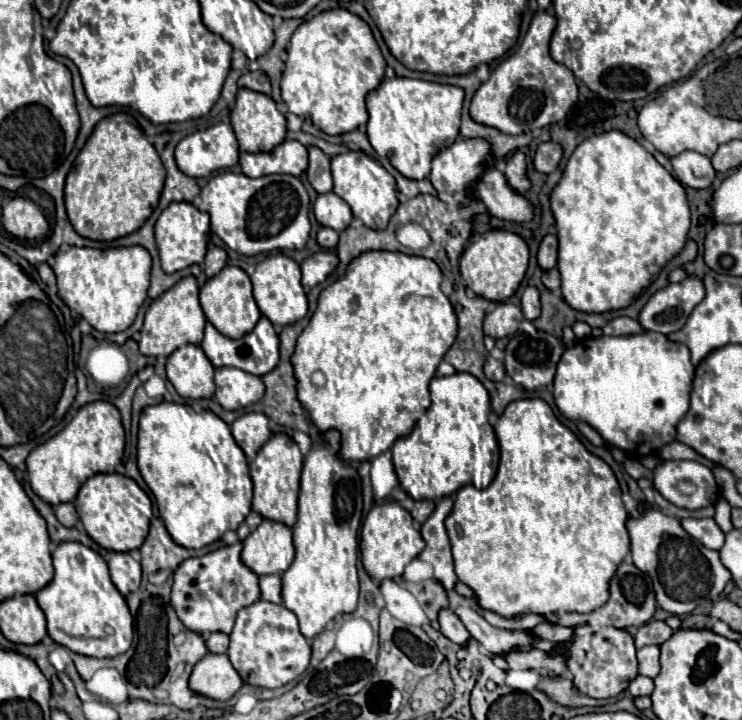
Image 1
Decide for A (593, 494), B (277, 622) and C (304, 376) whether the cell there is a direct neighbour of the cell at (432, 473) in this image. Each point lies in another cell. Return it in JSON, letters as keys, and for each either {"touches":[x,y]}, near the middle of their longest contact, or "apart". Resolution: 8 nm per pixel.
{"A":{"touches":[497,466]},"B":"apart","C":{"touches":[420,415]}}

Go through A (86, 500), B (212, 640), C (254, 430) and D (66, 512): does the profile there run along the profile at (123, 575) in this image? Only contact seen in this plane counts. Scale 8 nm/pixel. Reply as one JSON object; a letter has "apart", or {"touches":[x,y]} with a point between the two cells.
{"A":{"touches":[120,551]},"B":"apart","C":"apart","D":"apart"}

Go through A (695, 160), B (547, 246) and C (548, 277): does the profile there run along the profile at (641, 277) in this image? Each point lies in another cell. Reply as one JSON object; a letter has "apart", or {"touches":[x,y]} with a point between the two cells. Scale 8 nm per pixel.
{"A":{"touches":[677,178]},"B":{"touches":[557,250]},"C":{"touches":[560,278]}}

